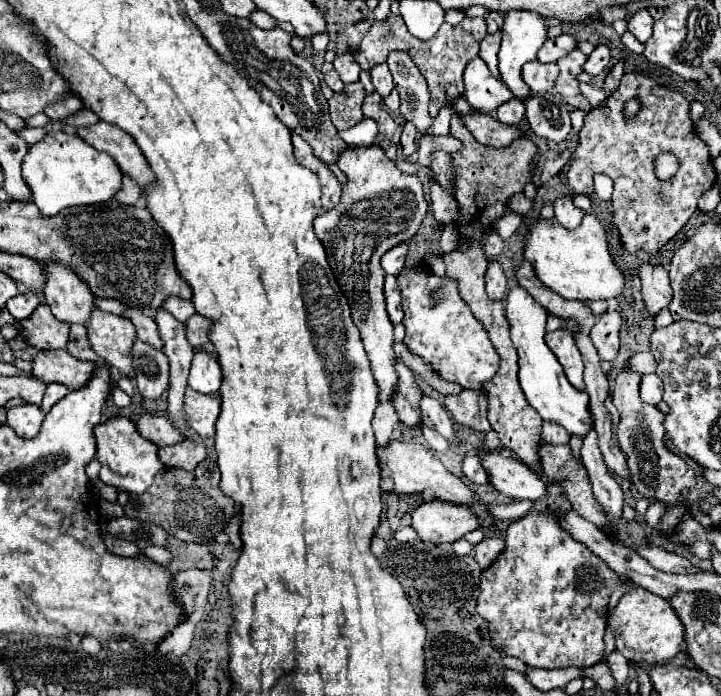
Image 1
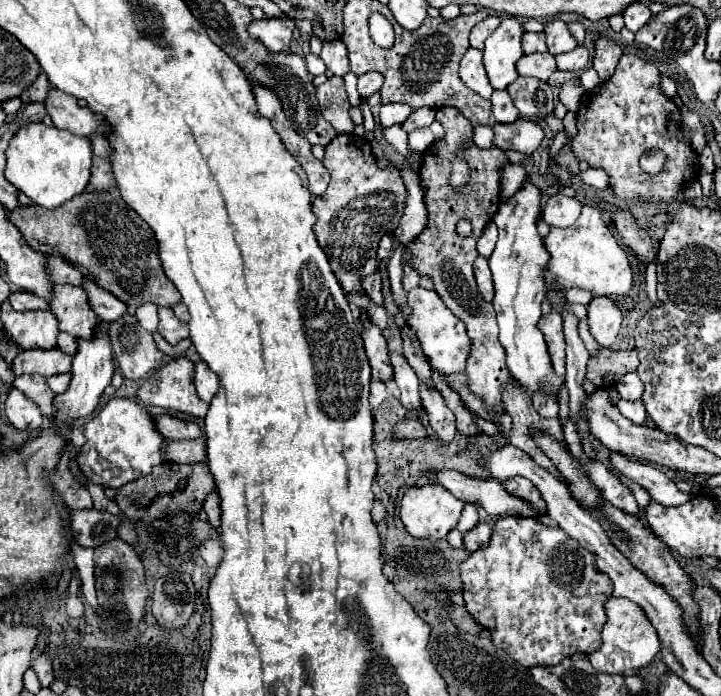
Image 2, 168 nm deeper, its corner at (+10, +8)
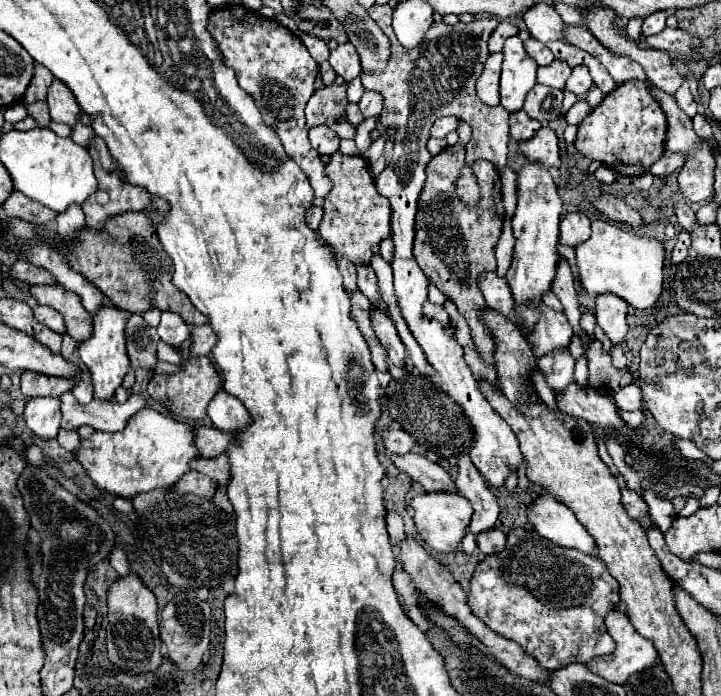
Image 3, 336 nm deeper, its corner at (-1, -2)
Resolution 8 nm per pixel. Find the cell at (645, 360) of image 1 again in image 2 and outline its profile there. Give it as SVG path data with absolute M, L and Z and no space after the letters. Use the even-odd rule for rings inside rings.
M600 348L598 356L590 358L586 378L598 388L610 388L616 384L620 376L628 372L636 372L638 368L638 352L636 350L608 350Z

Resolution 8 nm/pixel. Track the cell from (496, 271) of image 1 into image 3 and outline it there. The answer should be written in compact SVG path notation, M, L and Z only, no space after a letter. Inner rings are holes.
M483 272L479 276L479 290L483 292L489 308L499 310L505 316L511 316L515 300L505 278L499 278L495 272Z

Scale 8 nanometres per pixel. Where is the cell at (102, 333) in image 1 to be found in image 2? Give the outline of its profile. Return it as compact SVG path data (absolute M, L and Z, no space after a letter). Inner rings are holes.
M56 284L50 310L60 320L60 330L78 340L92 340L94 330L100 326L100 318L88 304L88 296L82 288L70 284Z

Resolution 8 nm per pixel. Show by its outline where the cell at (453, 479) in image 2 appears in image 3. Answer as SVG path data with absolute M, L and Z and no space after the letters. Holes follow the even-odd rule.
M419 452L409 454L389 454L389 460L399 472L405 472L413 482L419 482L427 492L455 492L455 480L445 468L427 460Z

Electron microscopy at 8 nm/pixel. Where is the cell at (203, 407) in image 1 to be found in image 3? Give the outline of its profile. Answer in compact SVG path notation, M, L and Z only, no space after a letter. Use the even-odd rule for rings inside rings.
M185 340L185 344L181 344L177 350L181 352L183 360L181 360L181 370L175 374L155 374L149 380L147 392L151 398L159 400L159 398L175 398L175 410L169 410L173 416L181 416L181 418L193 418L199 420L207 414L207 406L213 400L213 396L223 390L219 372L215 368L215 364L207 358L207 356L191 356L189 354L189 346L191 340Z

